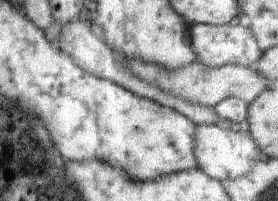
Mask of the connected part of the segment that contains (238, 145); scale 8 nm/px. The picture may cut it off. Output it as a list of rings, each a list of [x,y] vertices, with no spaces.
[[[196,125],[194,131],[194,156],[197,168],[211,179],[223,181],[236,178],[248,172],[253,160],[261,159],[260,149],[249,135],[249,128],[239,129],[218,127],[217,125]]]

